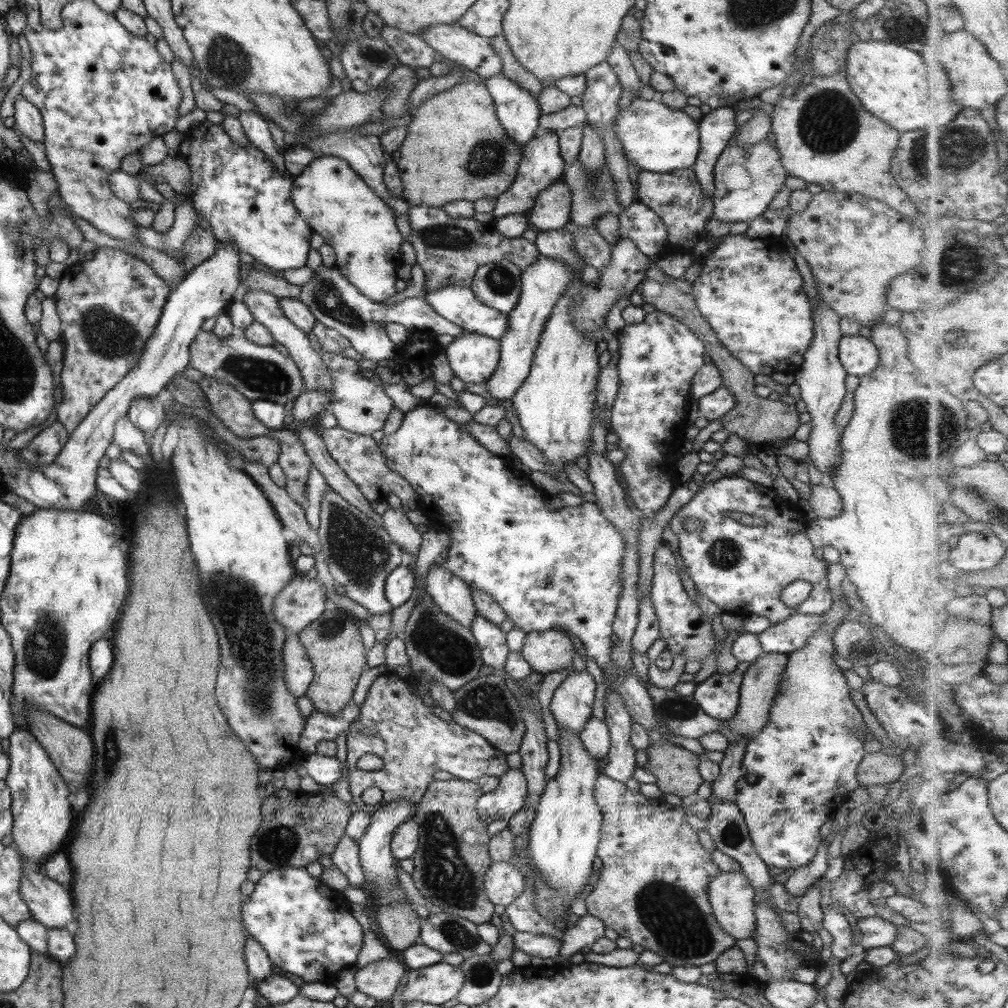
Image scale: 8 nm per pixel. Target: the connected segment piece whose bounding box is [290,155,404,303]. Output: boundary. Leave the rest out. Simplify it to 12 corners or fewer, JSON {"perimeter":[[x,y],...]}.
{"perimeter":[[334,155],[291,202],[363,296],[397,294],[392,210]]}

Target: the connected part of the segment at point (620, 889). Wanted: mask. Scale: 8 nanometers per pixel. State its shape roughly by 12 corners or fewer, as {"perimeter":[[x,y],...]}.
{"perimeter":[[597,773],[587,915],[675,966],[734,946],[686,808]]}

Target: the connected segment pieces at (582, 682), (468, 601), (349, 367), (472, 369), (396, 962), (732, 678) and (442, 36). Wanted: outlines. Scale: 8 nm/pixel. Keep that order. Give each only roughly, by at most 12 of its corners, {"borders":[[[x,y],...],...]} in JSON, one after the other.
{"borders":[[[579,663],[549,700],[556,726],[578,735],[595,681]],[[427,568],[426,592],[469,630],[476,610],[468,585],[449,570]],[[316,353],[331,369],[336,427],[382,429],[391,400],[356,360]],[[461,333],[443,351],[453,376],[486,383],[499,341]],[[398,953],[354,974],[355,990],[389,1000],[406,971]],[[745,664],[725,676],[713,673],[692,697],[707,716],[727,720],[736,713]],[[457,23],[417,36],[484,79],[501,72],[490,43]]]}

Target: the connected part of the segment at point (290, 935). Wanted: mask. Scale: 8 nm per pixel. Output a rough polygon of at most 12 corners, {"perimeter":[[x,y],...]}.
{"perimeter":[[305,868],[261,875],[245,932],[276,970],[331,985],[363,941]]}

